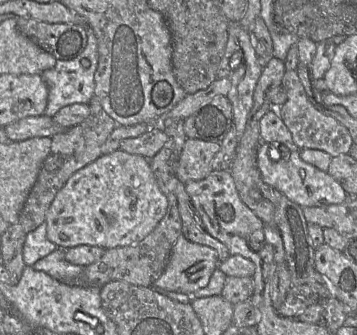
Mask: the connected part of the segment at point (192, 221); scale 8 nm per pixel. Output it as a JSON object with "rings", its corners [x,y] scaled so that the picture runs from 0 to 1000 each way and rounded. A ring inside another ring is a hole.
{"rings":[[[493,522],[476,534],[476,564],[496,588],[510,701],[535,722],[597,740],[608,752],[613,782],[630,779],[644,764],[639,740],[577,690],[563,651],[535,606],[518,549]]]}

